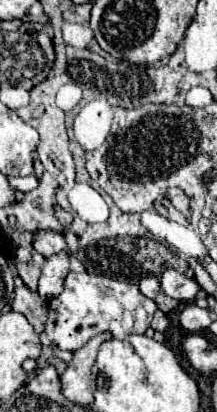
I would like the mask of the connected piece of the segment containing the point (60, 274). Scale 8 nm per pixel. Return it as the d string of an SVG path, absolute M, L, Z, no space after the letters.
M70 255L46 257L40 275L40 285L38 285L38 293L42 295L44 301L50 301L54 295L62 291L62 283L68 271L70 271Z

